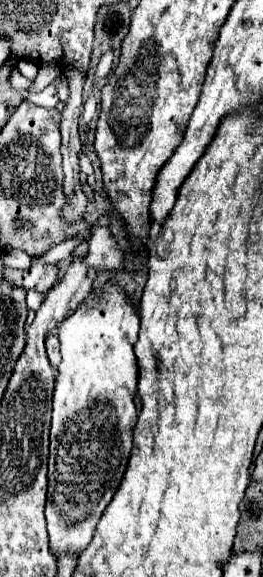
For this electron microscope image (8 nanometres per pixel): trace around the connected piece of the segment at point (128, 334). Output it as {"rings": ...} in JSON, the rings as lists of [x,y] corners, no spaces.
{"rings":[[[107,283],[103,289],[97,289],[93,295],[87,297],[83,307],[77,307],[65,321],[61,321],[59,329],[57,329],[57,337],[61,341],[61,355],[63,361],[59,365],[59,373],[55,379],[55,393],[53,393],[53,421],[51,421],[51,451],[49,451],[49,493],[47,493],[47,507],[45,507],[45,517],[47,517],[47,531],[49,531],[49,547],[51,553],[59,559],[61,555],[69,553],[69,555],[79,555],[81,551],[87,549],[87,545],[91,543],[95,525],[99,521],[99,517],[103,515],[105,507],[109,505],[113,493],[117,491],[125,467],[127,467],[127,459],[129,459],[129,451],[133,447],[133,427],[137,423],[137,409],[133,403],[133,395],[137,393],[137,359],[133,353],[133,345],[137,341],[137,331],[139,331],[139,315],[135,311],[133,301],[123,293],[123,289],[119,285]]]}

